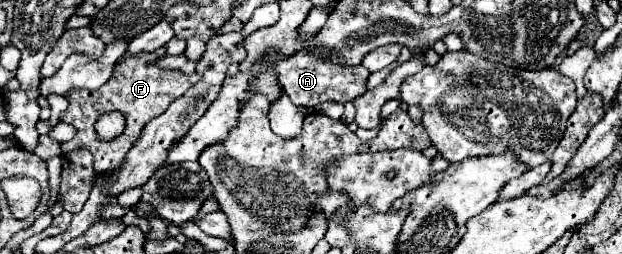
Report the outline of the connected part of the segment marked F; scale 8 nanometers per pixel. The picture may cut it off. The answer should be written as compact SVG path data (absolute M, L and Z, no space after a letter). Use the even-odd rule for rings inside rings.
M159 47L153 53L137 53L137 55L129 55L123 53L123 57L117 61L113 77L101 85L101 89L95 91L87 91L87 89L71 89L65 97L69 101L67 111L61 113L61 121L69 123L77 129L77 135L71 141L61 143L61 151L69 153L73 149L89 149L95 157L95 171L103 173L109 169L117 169L117 165L125 159L127 151L133 147L133 141L139 137L141 129L147 125L147 121L151 121L153 117L161 115L167 111L167 107L171 105L171 101L175 101L177 97L181 97L191 85L195 85L201 75L199 73L181 73L181 71L171 71L171 69L161 69L157 67L157 61L161 57L165 57L167 51L165 47ZM111 111L121 111L127 119L127 127L123 131L123 135L119 135L113 141L101 141L95 133L95 121L101 113L111 113Z

